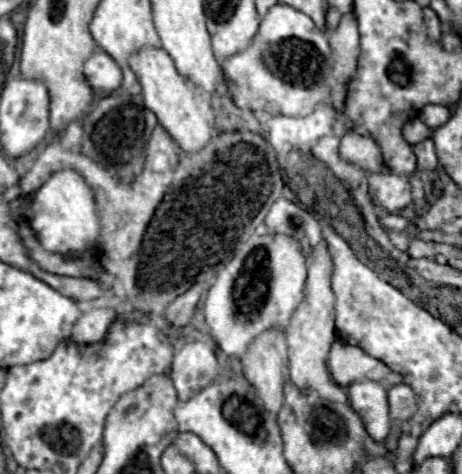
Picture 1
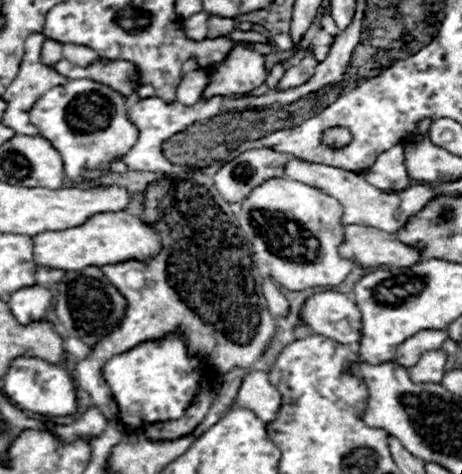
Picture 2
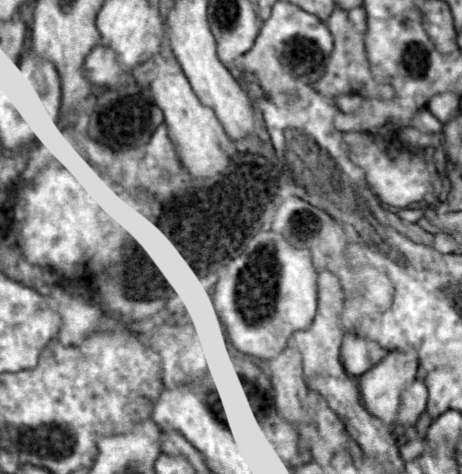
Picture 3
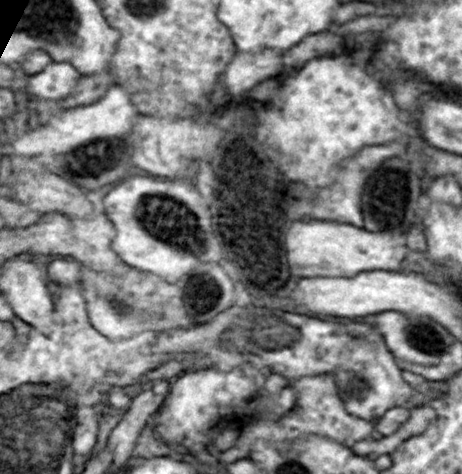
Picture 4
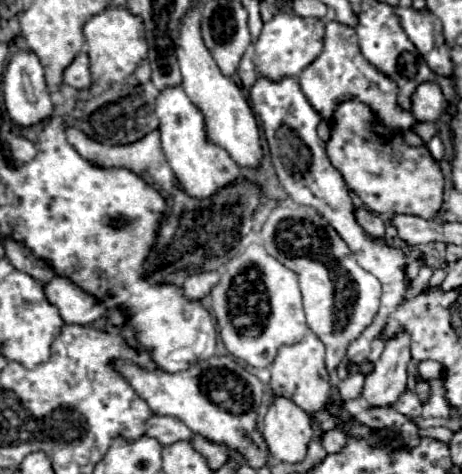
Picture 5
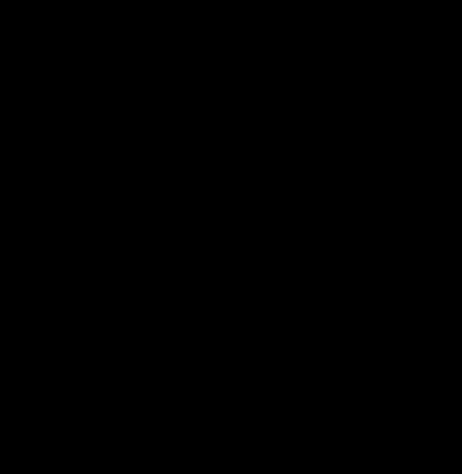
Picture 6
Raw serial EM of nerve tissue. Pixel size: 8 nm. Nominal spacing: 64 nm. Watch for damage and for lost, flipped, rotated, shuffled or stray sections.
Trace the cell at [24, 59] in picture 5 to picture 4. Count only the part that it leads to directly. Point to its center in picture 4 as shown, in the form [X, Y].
[445, 125]

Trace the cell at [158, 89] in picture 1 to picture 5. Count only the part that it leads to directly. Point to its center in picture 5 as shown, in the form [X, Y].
[200, 167]

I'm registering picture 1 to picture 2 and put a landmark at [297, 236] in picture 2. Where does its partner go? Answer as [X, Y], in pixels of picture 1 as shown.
[255, 298]

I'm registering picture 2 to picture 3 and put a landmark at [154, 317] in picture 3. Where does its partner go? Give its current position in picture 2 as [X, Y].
[277, 326]

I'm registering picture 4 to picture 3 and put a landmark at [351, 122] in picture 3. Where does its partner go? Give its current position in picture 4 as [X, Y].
[271, 390]

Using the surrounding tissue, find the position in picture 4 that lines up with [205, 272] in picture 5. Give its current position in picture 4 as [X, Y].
[213, 197]

